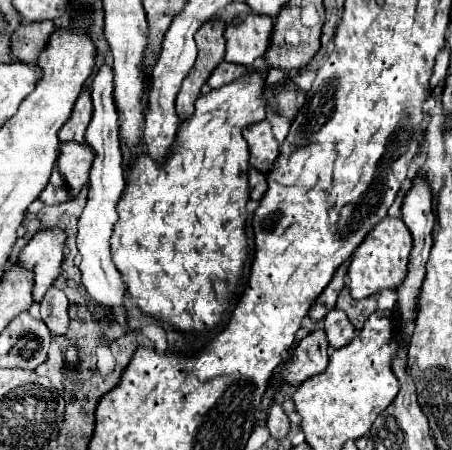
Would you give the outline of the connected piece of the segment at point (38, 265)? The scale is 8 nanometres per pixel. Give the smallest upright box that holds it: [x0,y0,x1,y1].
[20,227,66,303]

